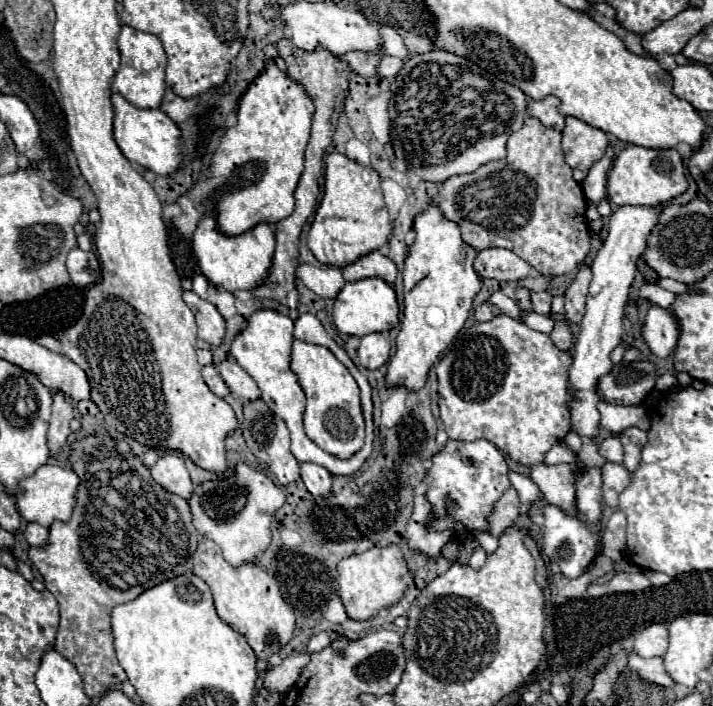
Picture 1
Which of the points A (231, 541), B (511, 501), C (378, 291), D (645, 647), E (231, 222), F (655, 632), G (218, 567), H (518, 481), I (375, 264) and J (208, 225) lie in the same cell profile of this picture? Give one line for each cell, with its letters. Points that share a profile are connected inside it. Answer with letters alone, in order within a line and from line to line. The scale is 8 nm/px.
A
B
C
D F
E
G
H
I
J

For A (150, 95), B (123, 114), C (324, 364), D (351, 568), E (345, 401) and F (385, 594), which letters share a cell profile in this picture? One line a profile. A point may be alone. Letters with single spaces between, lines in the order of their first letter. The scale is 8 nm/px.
A
B
C E
D F

